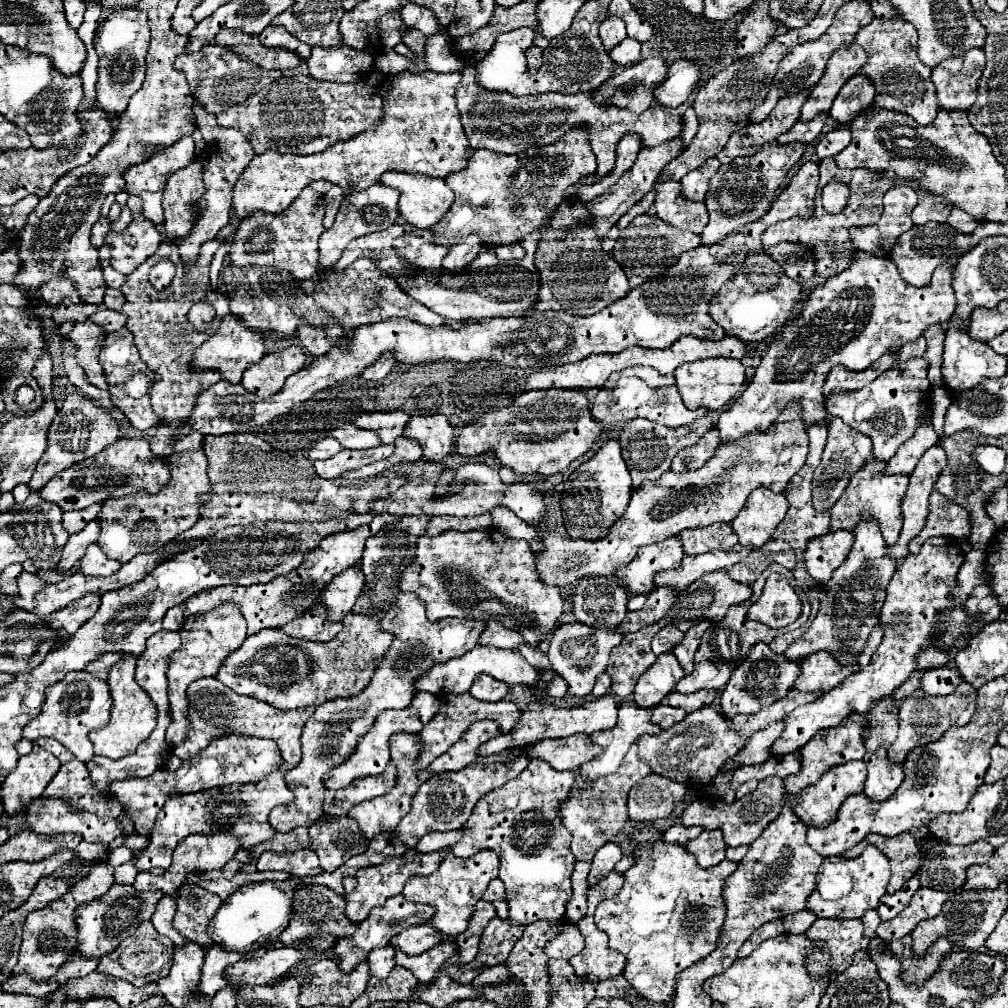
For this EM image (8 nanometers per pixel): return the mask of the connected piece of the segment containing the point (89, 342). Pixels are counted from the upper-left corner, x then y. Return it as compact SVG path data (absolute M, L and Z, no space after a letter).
M92 321L76 323L66 337L76 344L77 362L84 369L84 375L88 377L88 381L98 389L108 389L108 383L104 379L99 363L100 349L105 339L102 328L94 325Z

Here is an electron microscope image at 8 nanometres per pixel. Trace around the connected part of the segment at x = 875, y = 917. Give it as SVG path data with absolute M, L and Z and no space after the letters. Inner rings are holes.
M870 909L868 913L864 913L862 923L864 923L864 937L870 939L870 937L876 935L876 927L878 927L882 921L880 921L880 915L876 913L876 909Z

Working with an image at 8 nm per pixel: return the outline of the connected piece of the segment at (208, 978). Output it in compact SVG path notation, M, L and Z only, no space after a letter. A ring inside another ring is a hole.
M214 945L206 951L206 959L202 965L202 973L200 973L200 993L204 993L204 997L214 997L224 985L224 967L240 961L240 959L248 959L248 957L262 957L266 953L266 949L258 949L252 953L232 953L232 951L224 951L220 945Z

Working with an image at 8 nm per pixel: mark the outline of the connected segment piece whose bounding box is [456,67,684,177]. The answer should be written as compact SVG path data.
M466 67L462 71L462 81L456 89L456 105L460 111L462 127L474 149L488 149L496 153L522 153L530 147L544 147L564 137L570 127L588 125L590 145L596 156L598 177L610 173L615 165L616 143L626 135L634 133L640 137L644 147L662 145L682 131L682 115L680 111L666 107L650 107L644 113L628 113L626 109L602 107L592 101L592 93L544 93L538 97L514 97L510 93L488 91L474 81L474 67Z

